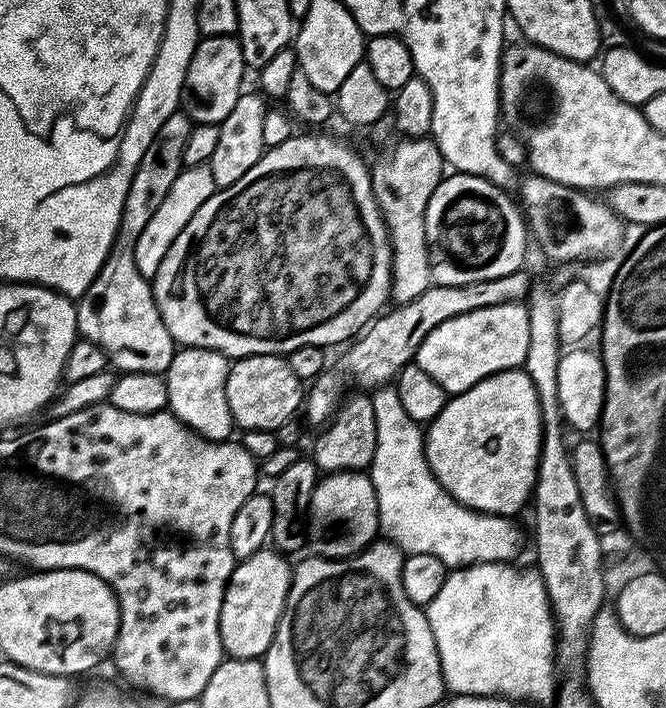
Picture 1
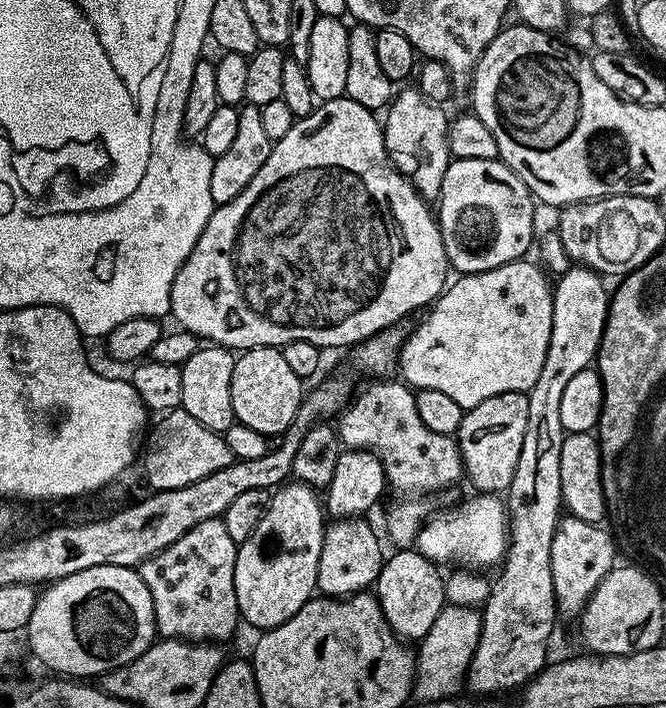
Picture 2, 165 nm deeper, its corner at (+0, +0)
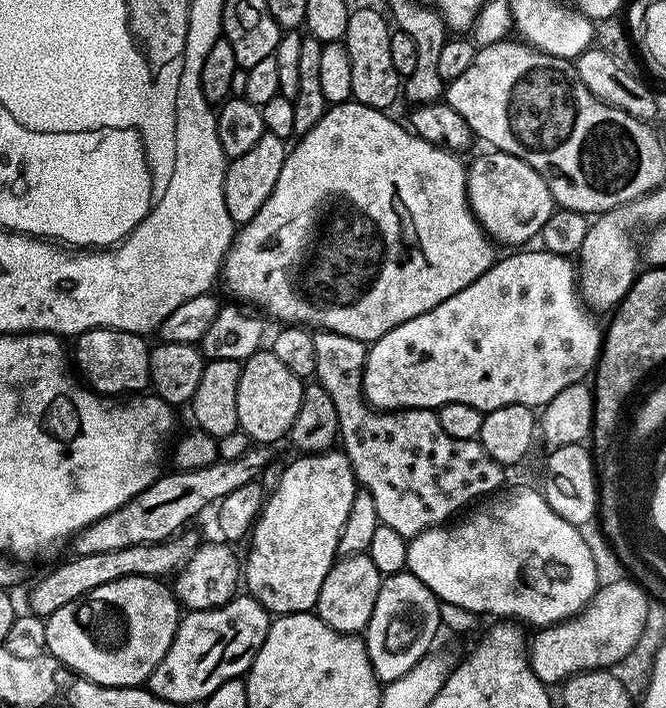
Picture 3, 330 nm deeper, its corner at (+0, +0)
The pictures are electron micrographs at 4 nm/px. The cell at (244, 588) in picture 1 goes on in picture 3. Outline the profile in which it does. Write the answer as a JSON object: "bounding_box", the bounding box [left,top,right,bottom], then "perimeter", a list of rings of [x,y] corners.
{"bounding_box":[242,450,358,616],"perimeter":[[[340,450],[300,454],[287,465],[281,482],[264,501],[264,508],[250,533],[252,545],[248,548],[248,561],[242,564],[242,584],[269,614],[289,616],[295,612],[311,612],[318,602],[318,590],[326,582],[332,565],[338,559],[338,538],[346,526],[346,514],[354,503],[358,491],[356,475],[347,456]]]}

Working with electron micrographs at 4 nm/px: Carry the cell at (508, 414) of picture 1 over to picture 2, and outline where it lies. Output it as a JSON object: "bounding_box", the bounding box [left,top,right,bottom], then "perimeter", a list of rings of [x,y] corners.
{"bounding_box":[454,392,528,494],"perimeter":[[[523,392],[498,394],[478,402],[478,406],[465,411],[460,428],[454,437],[460,445],[460,457],[464,463],[464,476],[480,494],[507,493],[518,466],[518,454],[522,454],[522,438],[526,438],[528,397]]]}

